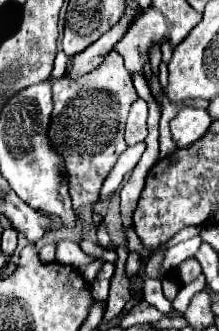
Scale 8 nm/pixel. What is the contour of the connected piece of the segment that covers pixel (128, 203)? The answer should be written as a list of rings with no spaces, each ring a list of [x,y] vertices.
[[[135,75],[133,79],[134,87],[139,97],[143,98],[148,105],[149,115],[147,118],[148,135],[145,139],[147,149],[143,153],[143,157],[139,159],[135,169],[131,171],[129,181],[125,181],[125,185],[121,187],[121,221],[123,221],[123,235],[127,235],[127,231],[133,225],[133,213],[135,207],[139,205],[139,195],[143,191],[145,179],[151,170],[151,167],[159,161],[159,103],[153,97],[148,81],[141,75]]]

